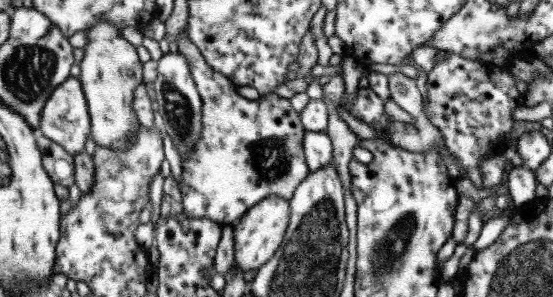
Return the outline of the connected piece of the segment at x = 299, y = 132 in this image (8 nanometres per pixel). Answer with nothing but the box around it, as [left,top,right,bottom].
[178,29,310,225]

